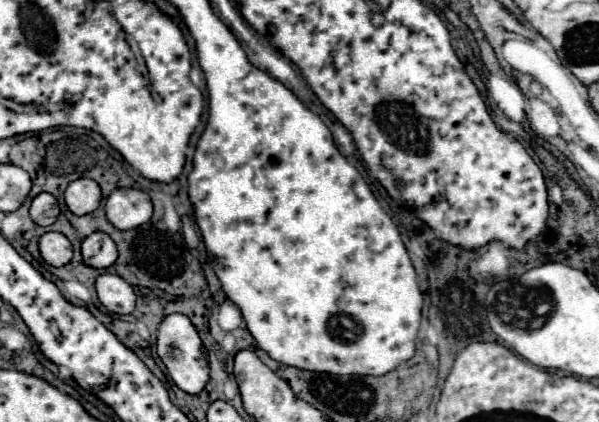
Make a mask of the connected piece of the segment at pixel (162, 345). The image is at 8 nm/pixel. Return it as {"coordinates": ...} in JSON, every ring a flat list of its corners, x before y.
{"coordinates":[[170,314,162,320,158,328,158,356,166,364,168,374,172,376,178,388,182,388,188,394,200,394,204,390,210,378,208,376,210,366,208,366,208,356,204,352,204,368,202,368,202,340,190,318,186,318,184,314]]}

